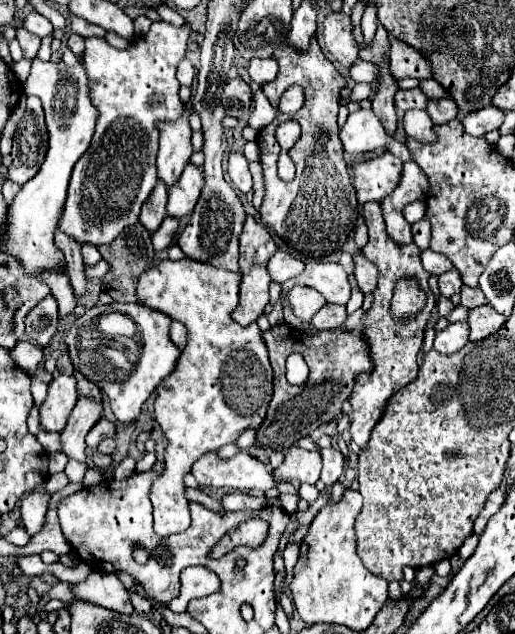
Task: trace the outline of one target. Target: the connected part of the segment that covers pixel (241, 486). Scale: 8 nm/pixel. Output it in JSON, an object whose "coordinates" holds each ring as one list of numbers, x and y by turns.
{"coordinates":[[238,451,228,461,222,461,216,453,202,455,202,459,194,463,192,475,202,487,226,487,242,493,248,493,250,489,268,491,278,487,264,465,244,451]]}

